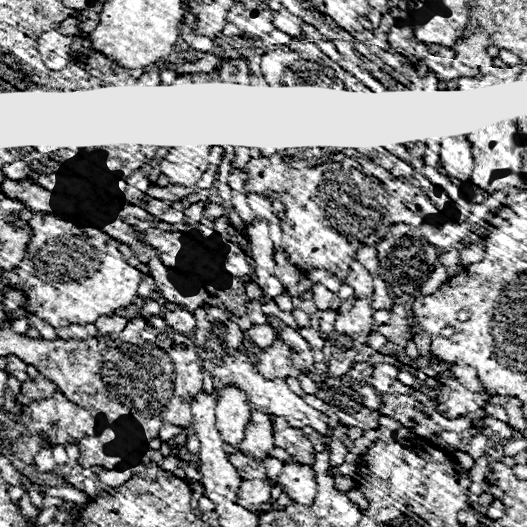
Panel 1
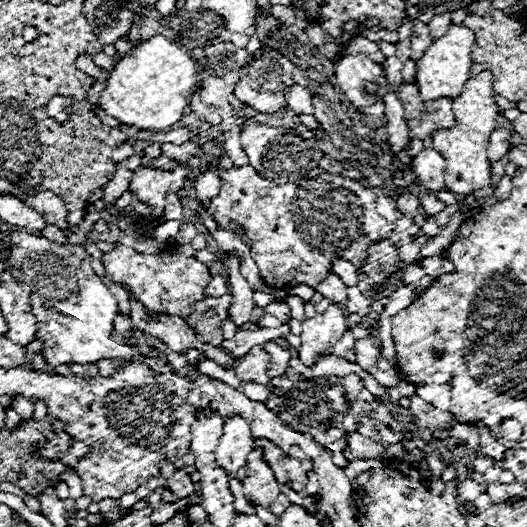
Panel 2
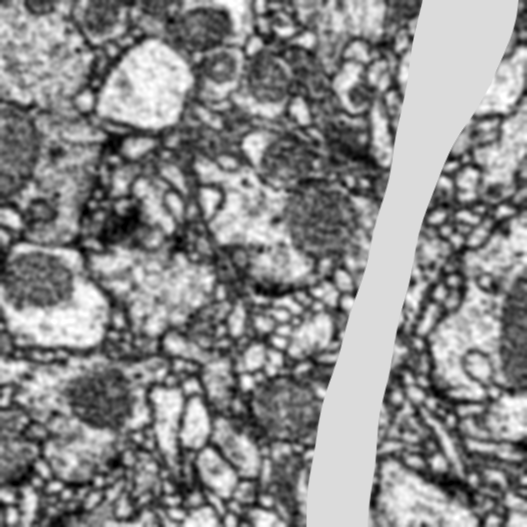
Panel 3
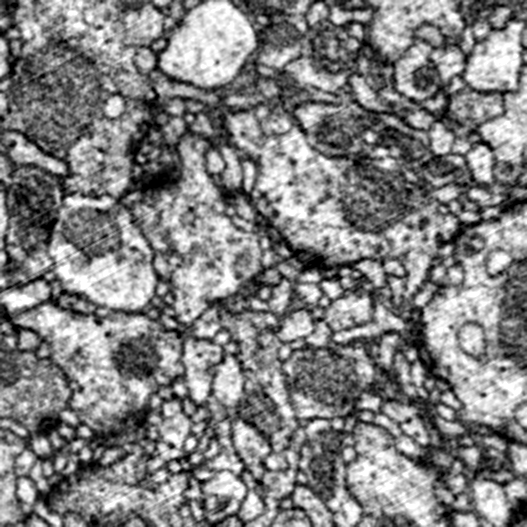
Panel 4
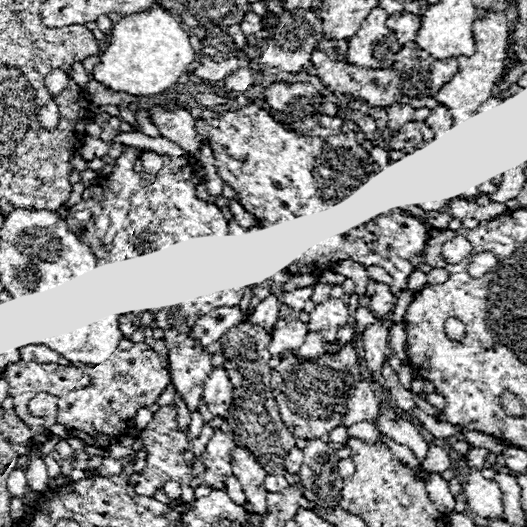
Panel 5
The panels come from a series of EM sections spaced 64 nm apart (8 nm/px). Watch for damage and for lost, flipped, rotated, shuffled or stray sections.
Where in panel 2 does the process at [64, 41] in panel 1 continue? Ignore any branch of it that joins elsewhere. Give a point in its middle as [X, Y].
[59, 108]

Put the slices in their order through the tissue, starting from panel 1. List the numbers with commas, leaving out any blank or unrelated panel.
1, 2, 3, 4, 5

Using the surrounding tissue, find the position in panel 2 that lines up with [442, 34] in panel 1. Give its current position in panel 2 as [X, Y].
[448, 83]

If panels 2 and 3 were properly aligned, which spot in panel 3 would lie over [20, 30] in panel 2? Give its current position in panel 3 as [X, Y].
[10, 33]

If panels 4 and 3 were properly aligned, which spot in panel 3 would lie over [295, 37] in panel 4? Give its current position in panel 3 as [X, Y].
[234, 68]

